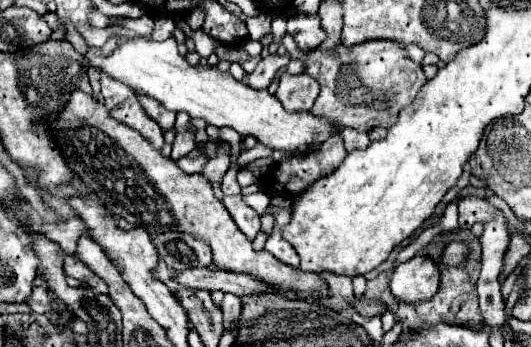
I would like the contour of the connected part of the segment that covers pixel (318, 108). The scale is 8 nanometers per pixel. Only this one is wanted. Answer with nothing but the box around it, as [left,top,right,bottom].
[281,33,428,132]

